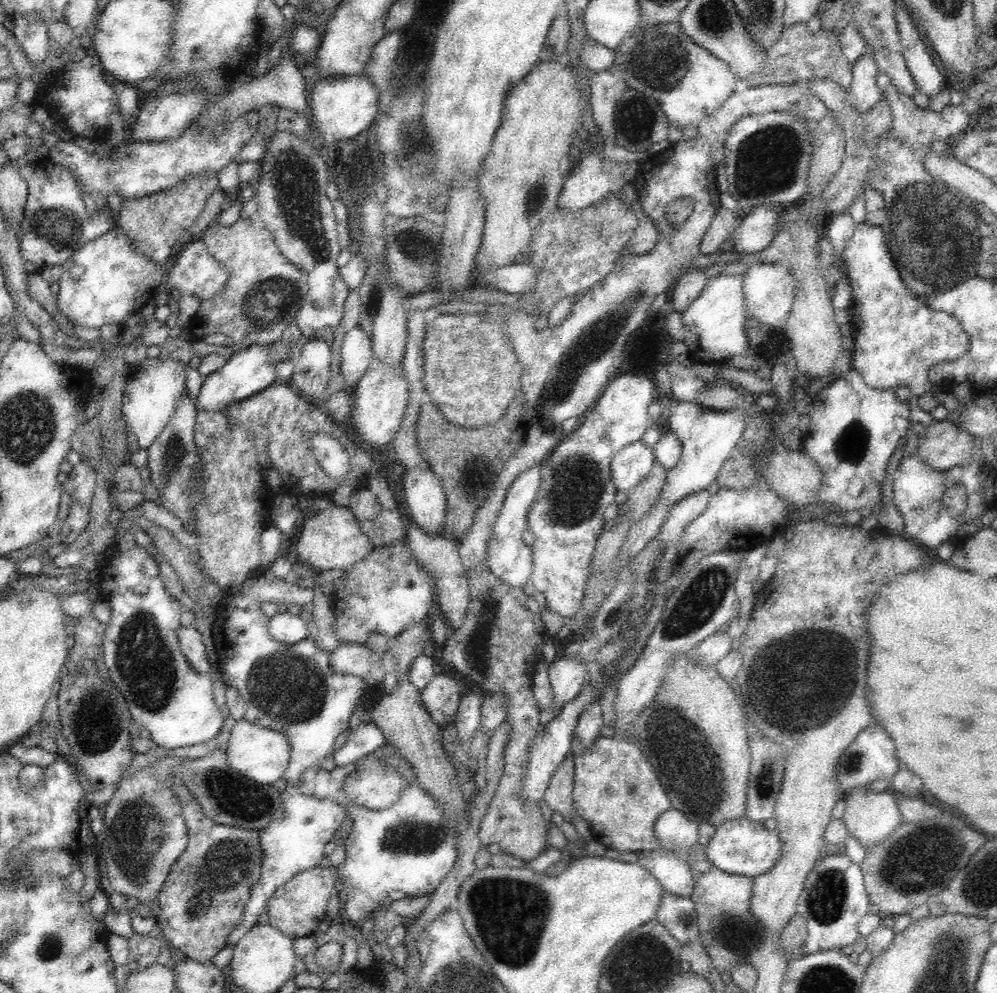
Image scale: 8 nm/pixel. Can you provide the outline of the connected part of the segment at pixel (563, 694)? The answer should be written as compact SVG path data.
M563 656L549 664L548 675L554 695L551 712L557 715L567 702L578 696L588 677L587 664Z

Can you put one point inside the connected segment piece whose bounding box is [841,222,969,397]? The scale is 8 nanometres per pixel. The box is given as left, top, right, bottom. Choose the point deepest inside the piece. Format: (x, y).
(898, 340)

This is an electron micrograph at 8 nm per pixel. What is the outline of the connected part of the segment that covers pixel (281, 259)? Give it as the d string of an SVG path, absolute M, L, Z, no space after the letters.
M258 214L240 217L232 226L222 226L214 219L200 240L206 245L206 251L228 271L228 282L220 294L201 301L199 309L188 323L188 334L193 340L204 339L211 334L225 334L232 338L234 345L244 349L252 344L271 346L273 342L278 342L282 332L294 321L307 294L307 277L304 272L279 251L271 232L268 232Z

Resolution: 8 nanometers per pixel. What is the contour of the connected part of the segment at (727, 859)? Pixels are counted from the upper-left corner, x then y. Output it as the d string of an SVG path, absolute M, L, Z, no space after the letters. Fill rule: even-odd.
M740 816L715 827L714 834L705 846L705 851L710 863L721 871L754 878L769 872L777 864L782 854L782 847L783 842L777 827L768 830L763 823Z

